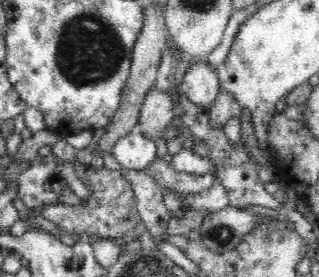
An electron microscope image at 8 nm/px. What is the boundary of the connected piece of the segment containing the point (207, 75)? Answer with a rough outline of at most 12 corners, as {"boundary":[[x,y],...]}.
{"boundary":[[204,58],[187,69],[178,93],[209,113],[221,93]]}

